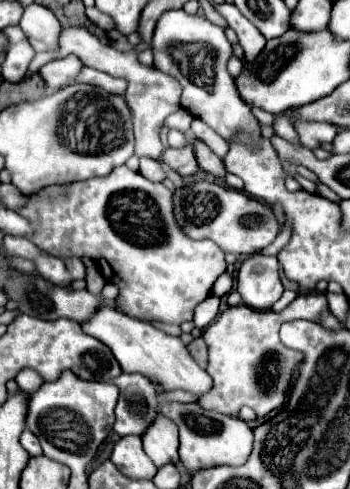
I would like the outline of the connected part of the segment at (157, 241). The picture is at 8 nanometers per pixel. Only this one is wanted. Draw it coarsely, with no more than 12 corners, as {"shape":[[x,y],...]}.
{"shape":[[126,166],[42,188],[18,214],[90,256],[118,312],[190,322],[226,270]]}

